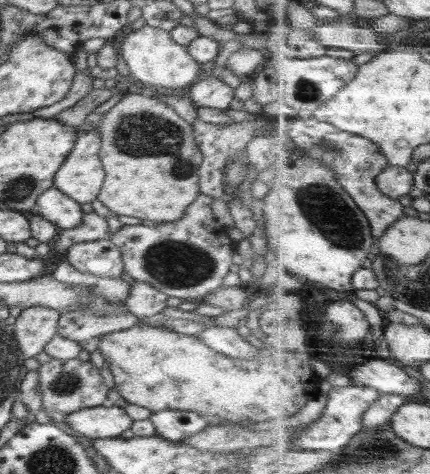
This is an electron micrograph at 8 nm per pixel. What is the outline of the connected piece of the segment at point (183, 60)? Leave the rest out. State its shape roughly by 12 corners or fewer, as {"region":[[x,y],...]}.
{"region":[[133,29],[119,49],[131,76],[179,90],[201,63],[169,31]]}

